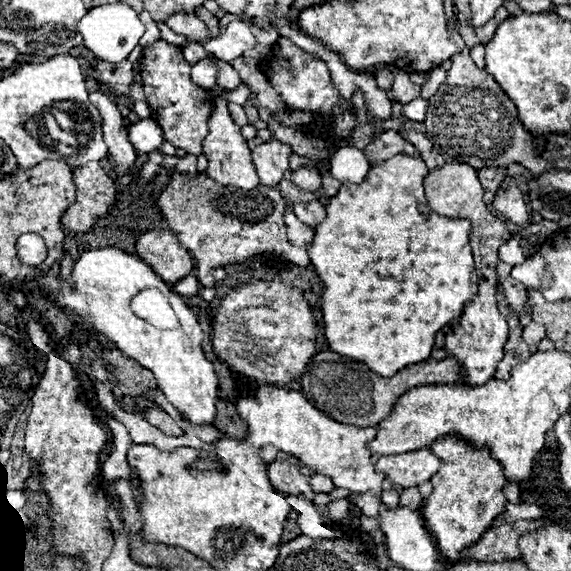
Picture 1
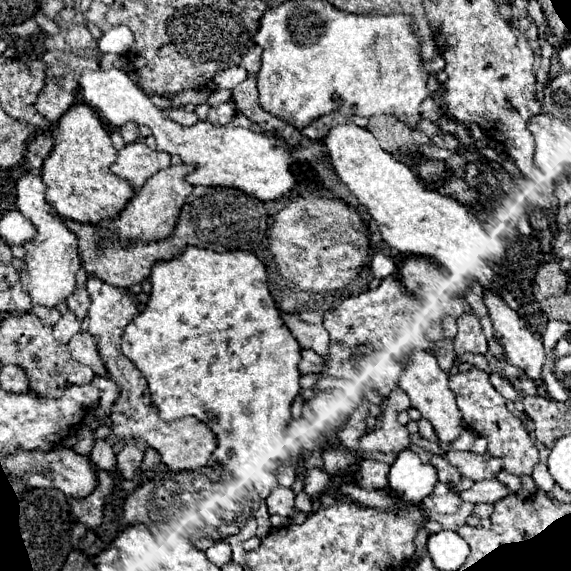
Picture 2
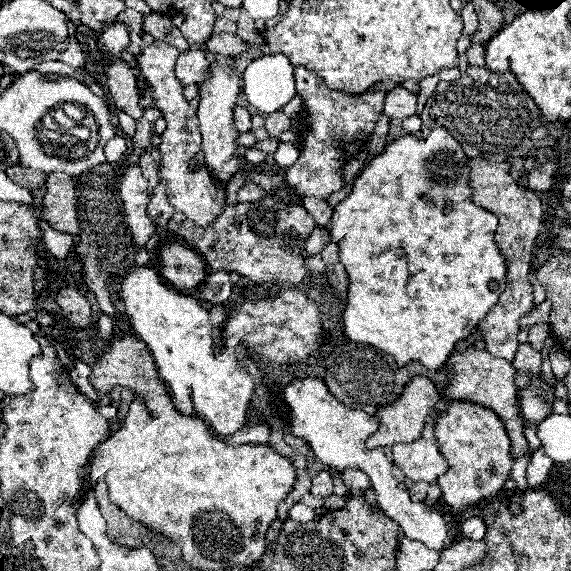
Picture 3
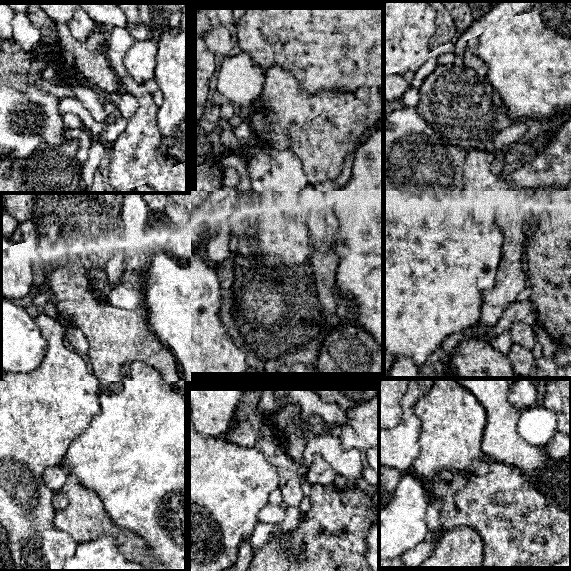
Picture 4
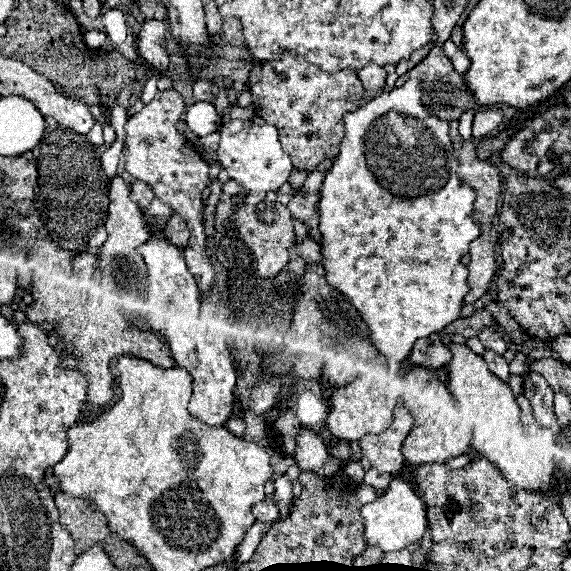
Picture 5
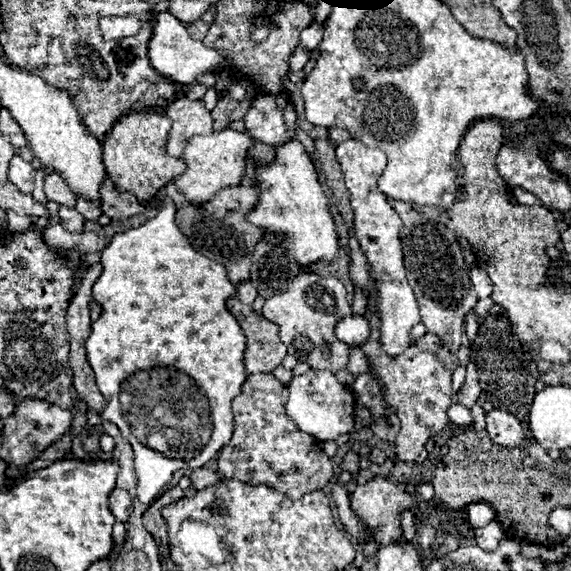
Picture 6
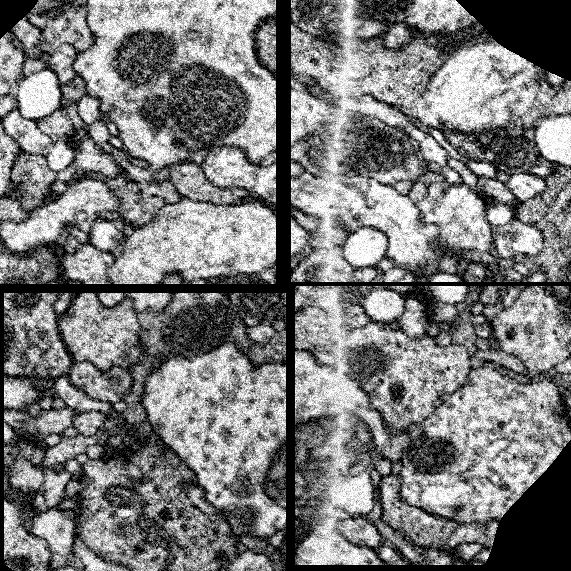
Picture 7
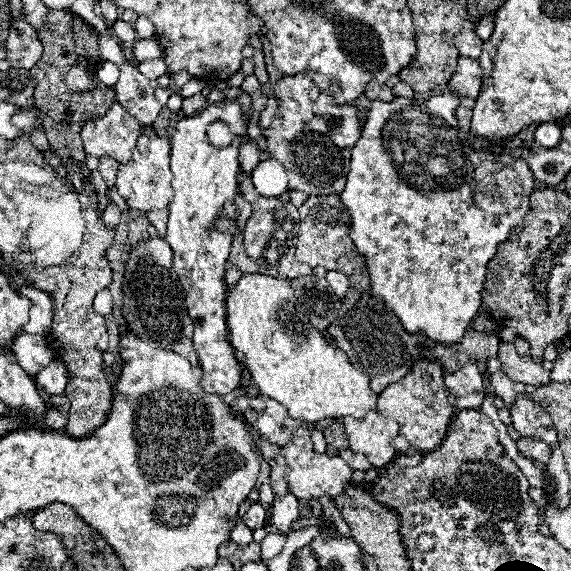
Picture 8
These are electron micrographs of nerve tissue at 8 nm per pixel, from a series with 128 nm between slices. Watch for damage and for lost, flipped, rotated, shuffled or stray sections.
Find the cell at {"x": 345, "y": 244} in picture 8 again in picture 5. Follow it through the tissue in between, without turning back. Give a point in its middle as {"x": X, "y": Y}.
{"x": 305, "y": 207}

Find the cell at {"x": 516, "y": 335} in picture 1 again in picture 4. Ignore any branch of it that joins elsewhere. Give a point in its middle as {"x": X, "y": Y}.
{"x": 522, "y": 361}

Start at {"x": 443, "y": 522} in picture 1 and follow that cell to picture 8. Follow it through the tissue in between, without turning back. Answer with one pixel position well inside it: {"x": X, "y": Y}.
{"x": 418, "y": 402}

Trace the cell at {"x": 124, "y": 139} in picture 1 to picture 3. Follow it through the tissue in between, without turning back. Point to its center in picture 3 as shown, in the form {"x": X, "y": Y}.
{"x": 134, "y": 190}

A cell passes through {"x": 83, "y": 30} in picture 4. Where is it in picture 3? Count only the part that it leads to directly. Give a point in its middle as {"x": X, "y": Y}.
{"x": 133, "y": 19}

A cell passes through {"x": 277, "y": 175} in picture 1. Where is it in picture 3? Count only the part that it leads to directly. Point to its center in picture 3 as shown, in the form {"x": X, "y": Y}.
{"x": 250, "y": 193}

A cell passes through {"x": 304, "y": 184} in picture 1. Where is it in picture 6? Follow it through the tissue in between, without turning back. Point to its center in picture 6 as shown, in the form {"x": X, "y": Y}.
{"x": 267, "y": 448}

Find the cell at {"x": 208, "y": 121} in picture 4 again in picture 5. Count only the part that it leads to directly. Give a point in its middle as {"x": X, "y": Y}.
{"x": 203, "y": 89}

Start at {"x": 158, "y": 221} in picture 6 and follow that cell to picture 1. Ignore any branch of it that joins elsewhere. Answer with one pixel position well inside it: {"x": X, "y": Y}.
{"x": 395, "y": 273}

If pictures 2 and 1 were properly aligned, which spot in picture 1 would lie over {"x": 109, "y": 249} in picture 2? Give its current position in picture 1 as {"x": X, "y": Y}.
{"x": 463, "y": 396}

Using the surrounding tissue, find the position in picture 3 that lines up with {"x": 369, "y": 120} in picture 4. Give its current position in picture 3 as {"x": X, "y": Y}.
{"x": 374, "y": 133}

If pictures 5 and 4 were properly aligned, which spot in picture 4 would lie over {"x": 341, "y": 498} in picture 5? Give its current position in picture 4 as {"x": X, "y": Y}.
{"x": 344, "y": 510}

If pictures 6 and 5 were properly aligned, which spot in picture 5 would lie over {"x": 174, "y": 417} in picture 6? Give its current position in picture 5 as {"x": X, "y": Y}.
{"x": 398, "y": 147}

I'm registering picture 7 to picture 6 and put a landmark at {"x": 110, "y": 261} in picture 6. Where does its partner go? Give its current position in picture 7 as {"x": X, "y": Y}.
{"x": 161, "y": 423}

